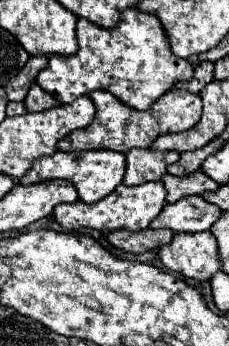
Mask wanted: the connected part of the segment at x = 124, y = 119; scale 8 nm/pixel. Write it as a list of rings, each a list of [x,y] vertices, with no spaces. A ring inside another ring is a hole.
[[[170,89],[166,95],[162,95],[148,111],[138,111],[122,103],[118,97],[114,97],[110,91],[92,91],[90,99],[96,105],[96,117],[94,121],[84,127],[68,133],[60,143],[58,151],[76,151],[76,149],[112,149],[120,153],[128,153],[134,147],[148,149],[152,141],[158,135],[166,133],[180,133],[190,127],[194,127],[202,117],[202,99],[200,95],[192,95],[188,91]]]

